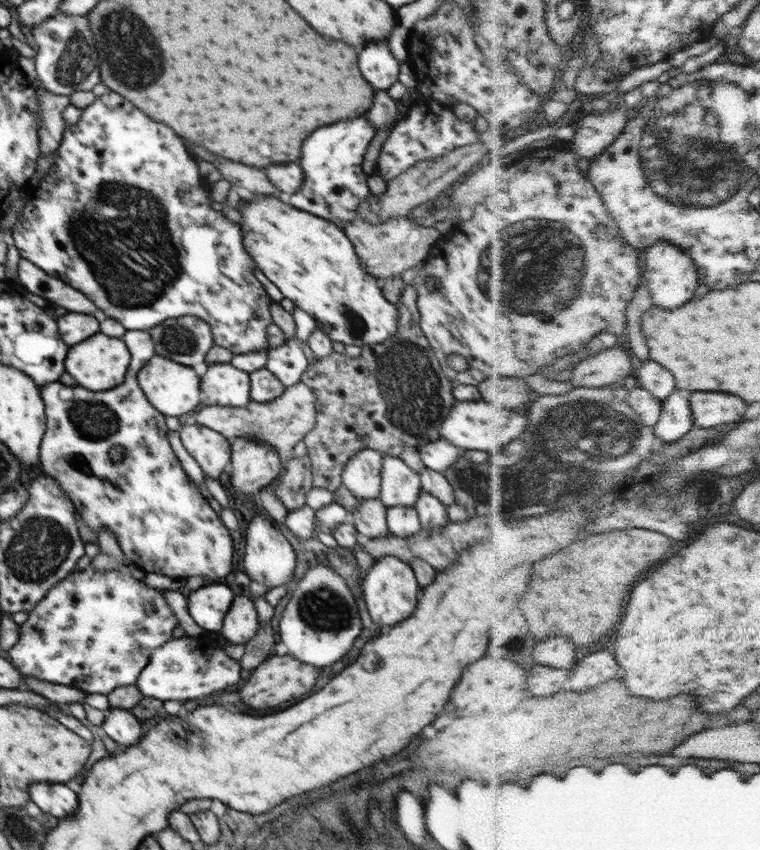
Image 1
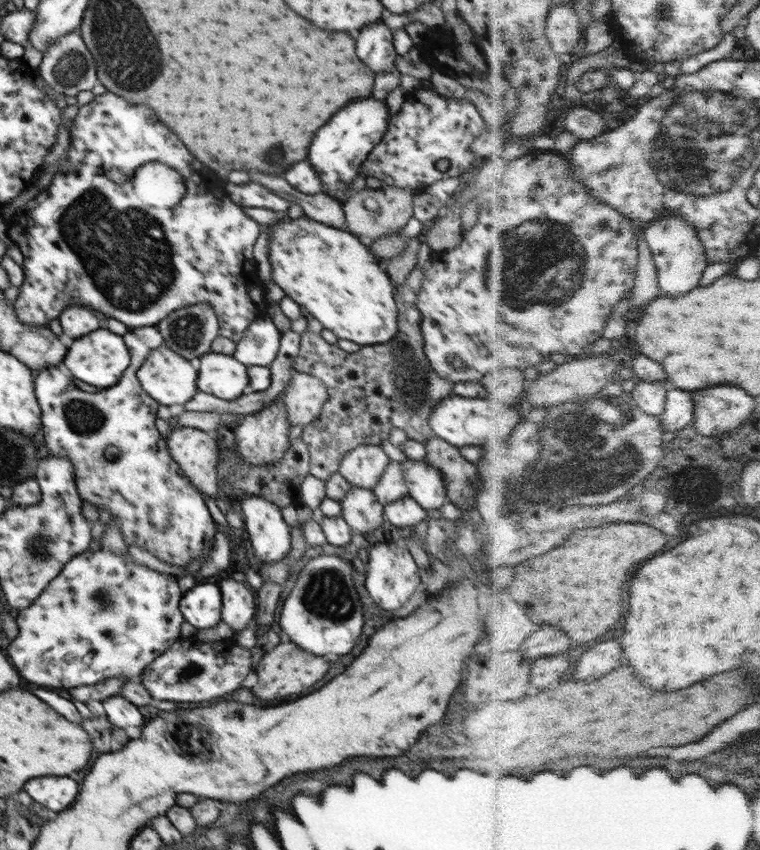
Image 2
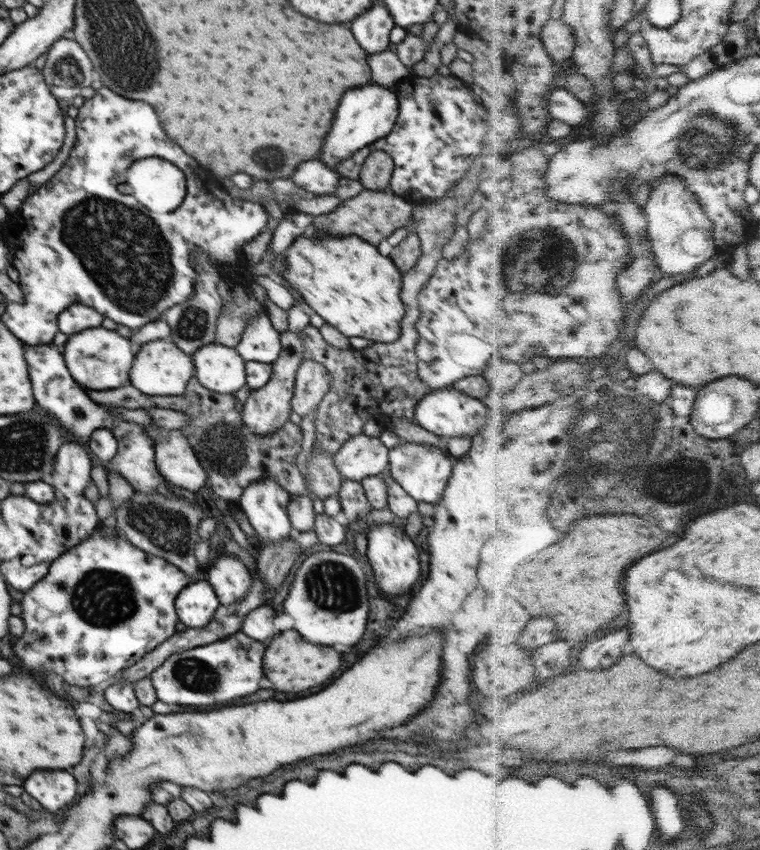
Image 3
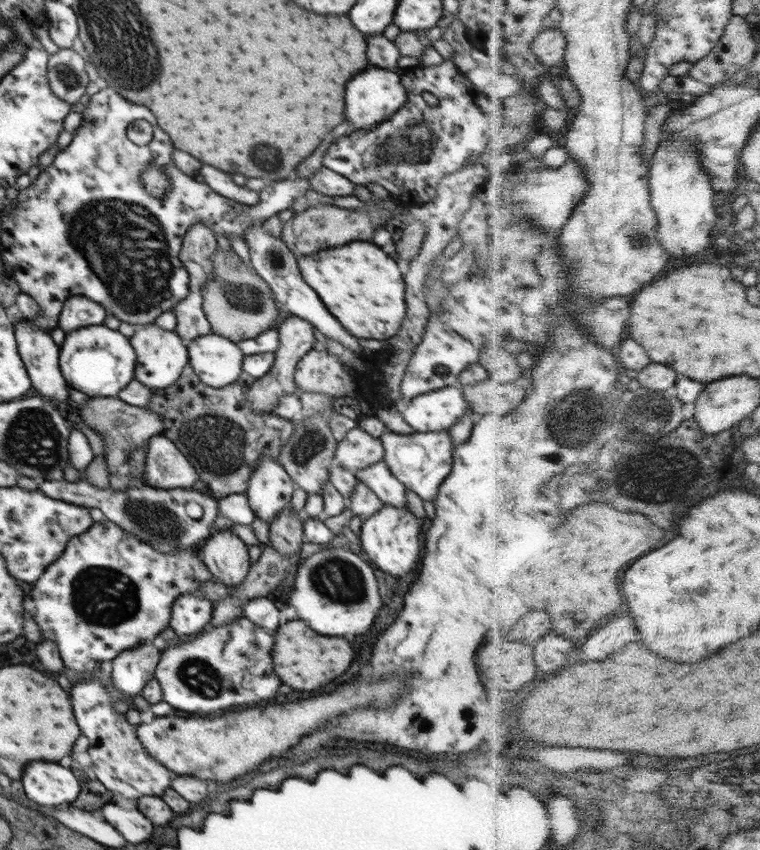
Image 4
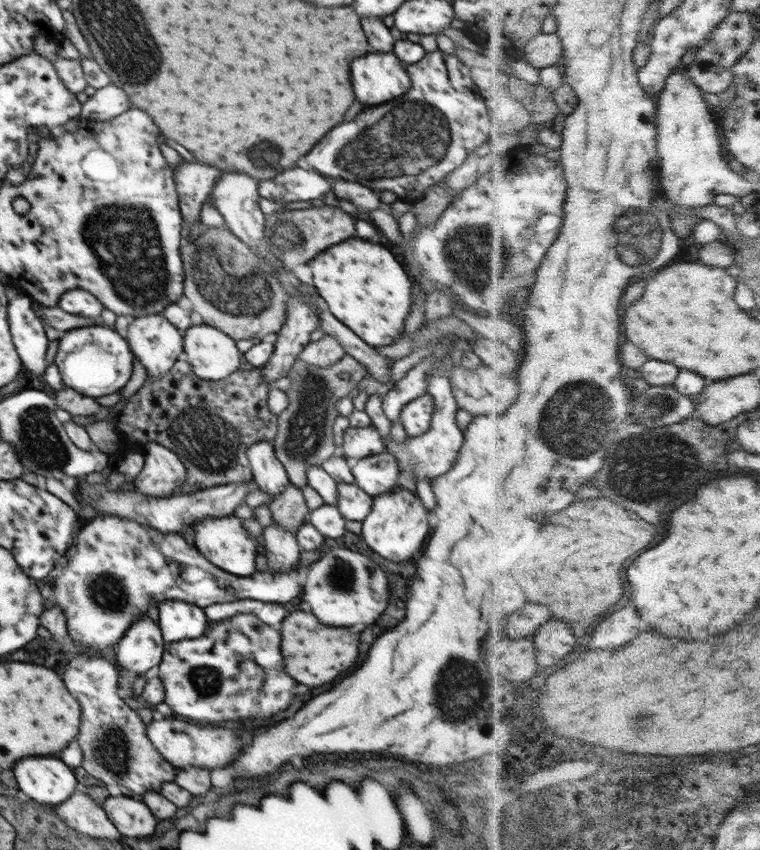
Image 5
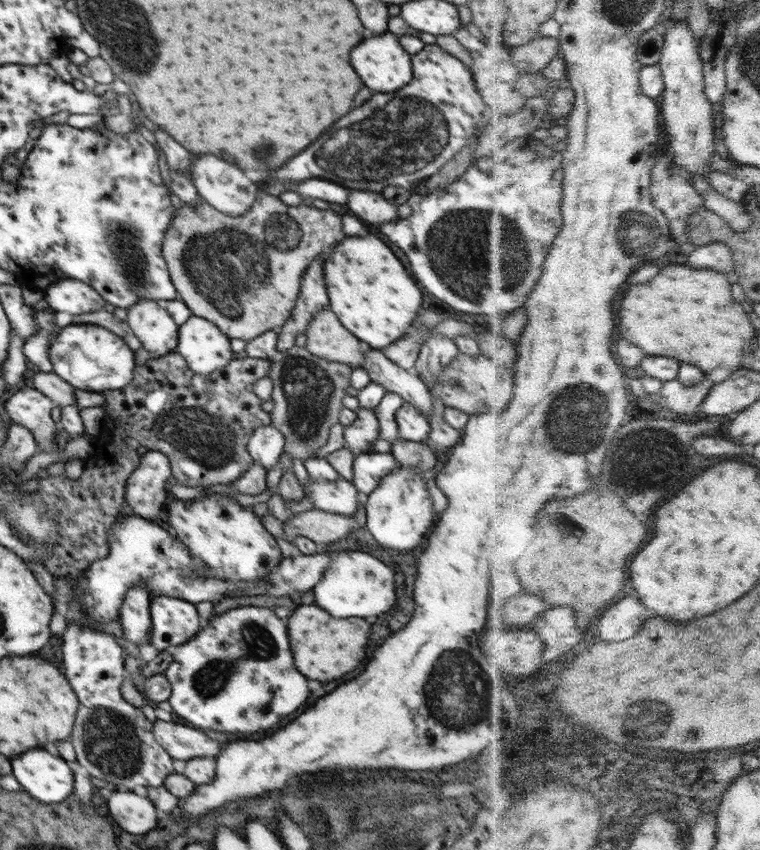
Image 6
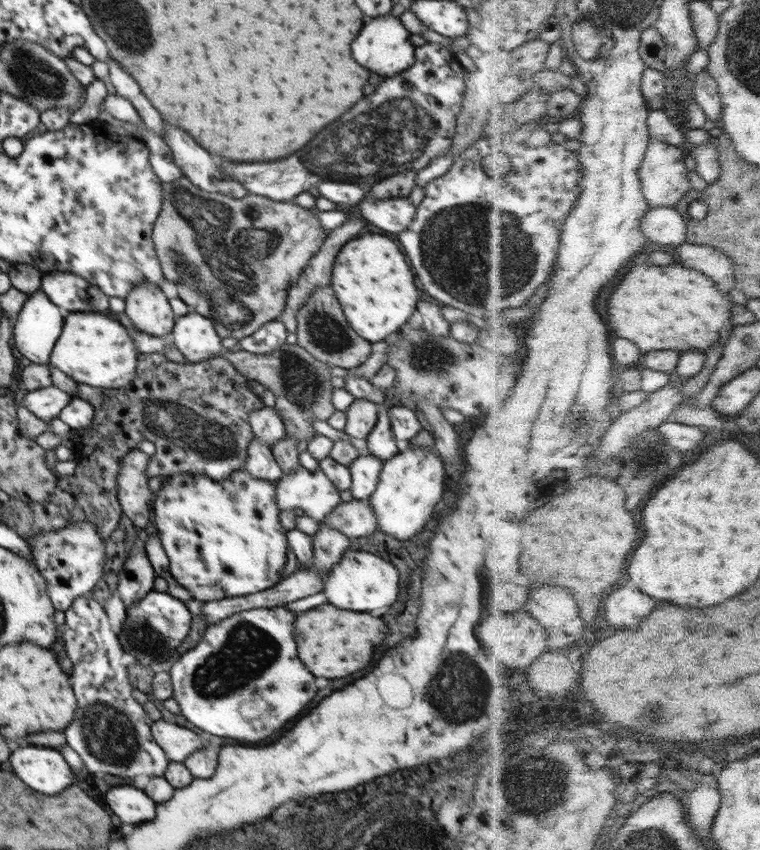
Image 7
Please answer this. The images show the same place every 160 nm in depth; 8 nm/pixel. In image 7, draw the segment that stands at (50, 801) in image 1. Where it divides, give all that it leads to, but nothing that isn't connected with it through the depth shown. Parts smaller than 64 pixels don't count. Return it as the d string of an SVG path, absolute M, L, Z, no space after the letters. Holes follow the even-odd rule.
M34 745L11 751L9 761L15 775L31 790L50 795L61 793L75 781L75 773L61 752Z

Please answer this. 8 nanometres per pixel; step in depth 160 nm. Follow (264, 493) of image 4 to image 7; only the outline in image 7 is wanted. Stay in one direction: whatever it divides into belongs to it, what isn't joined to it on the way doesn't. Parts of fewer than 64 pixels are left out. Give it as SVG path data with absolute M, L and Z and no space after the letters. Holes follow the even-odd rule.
M262 407L249 414L249 423L255 438L272 445L276 444L287 432L278 411L272 407Z

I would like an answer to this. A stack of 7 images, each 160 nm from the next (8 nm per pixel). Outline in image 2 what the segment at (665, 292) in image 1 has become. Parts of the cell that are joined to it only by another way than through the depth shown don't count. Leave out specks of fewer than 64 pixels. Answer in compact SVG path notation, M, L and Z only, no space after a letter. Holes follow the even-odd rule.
M669 210L662 218L648 223L645 236L654 251L663 292L678 298L682 294L690 294L700 286L702 276L710 264L709 253L705 242L702 242L698 234L697 227L692 222L681 214L675 214L673 210Z

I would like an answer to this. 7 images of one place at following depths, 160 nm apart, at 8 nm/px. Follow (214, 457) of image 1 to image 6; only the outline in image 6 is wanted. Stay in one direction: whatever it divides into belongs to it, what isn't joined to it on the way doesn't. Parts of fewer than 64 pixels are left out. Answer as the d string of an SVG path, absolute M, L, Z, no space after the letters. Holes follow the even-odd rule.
M148 451L142 457L136 457L136 466L130 477L124 482L124 498L135 512L135 516L146 520L161 520L166 503L171 498L166 483L172 477L170 460L158 451Z

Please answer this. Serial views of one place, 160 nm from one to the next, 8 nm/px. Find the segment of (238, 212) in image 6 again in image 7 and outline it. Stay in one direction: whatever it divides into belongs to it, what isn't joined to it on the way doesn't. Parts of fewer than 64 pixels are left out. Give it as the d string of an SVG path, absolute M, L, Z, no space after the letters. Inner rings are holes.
M166 124L166 144L171 148L174 162L183 170L183 176L204 192L219 192L230 198L242 199L250 192L218 166L218 162L200 148L190 134Z

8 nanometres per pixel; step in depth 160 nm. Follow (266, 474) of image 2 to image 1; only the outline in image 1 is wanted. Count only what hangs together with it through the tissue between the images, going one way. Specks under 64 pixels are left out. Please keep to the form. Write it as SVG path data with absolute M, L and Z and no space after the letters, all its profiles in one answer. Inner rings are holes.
M309 456L288 460L286 471L268 485L274 490L278 500L284 503L289 511L306 505L306 495L313 488L313 475Z

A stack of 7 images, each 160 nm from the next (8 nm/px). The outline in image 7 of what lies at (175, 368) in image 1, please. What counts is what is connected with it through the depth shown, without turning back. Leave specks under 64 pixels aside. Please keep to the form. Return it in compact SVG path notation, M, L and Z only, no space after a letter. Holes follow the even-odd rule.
M143 282L133 287L125 300L126 316L139 331L166 337L174 328L174 315L160 285Z

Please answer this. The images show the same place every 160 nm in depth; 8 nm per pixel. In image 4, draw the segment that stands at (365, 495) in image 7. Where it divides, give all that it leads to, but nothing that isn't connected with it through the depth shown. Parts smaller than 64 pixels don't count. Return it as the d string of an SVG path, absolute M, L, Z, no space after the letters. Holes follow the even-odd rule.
M384 460L376 465L368 466L368 469L353 472L353 475L357 481L364 482L384 505L396 508L406 507L407 489L392 475Z

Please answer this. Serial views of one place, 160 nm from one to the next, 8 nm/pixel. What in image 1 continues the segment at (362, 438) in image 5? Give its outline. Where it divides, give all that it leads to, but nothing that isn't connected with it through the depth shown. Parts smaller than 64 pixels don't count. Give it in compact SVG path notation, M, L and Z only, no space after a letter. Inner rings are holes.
M360 450L344 466L341 484L358 500L379 499L383 458L378 450Z

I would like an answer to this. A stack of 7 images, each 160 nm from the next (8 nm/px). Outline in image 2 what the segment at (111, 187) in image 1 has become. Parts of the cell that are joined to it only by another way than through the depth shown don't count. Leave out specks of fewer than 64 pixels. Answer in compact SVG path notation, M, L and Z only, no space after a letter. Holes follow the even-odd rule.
M106 91L103 94L96 95L92 99L92 102L79 108L78 115L72 122L70 134L70 146L67 148L68 161L62 166L60 172L57 172L53 176L48 188L43 188L36 197L31 198L22 208L19 208L16 217L9 223L9 238L13 242L13 245L22 252L22 256L24 256L22 268L25 277L22 285L19 286L20 295L18 295L18 298L13 303L18 318L27 325L49 327L50 321L60 316L60 313L66 309L68 302L82 302L82 304L92 304L94 310L106 314L108 318L116 318L116 320L120 320L122 324L126 324L126 326L130 326L130 328L140 328L140 326L156 326L158 322L164 320L168 314L175 310L180 310L193 304L208 303L219 317L219 335L225 336L234 342L239 342L246 334L251 322L260 315L256 302L254 302L252 296L250 296L250 284L248 284L248 280L246 280L244 274L256 270L256 263L254 262L254 258L252 258L252 248L254 248L256 239L260 236L260 230L263 226L255 220L252 220L249 216L246 216L246 214L243 213L242 206L236 206L236 204L232 204L230 200L226 200L224 188L220 188L220 190L218 190L218 188L214 189L214 182L212 182L212 180L208 182L208 176L212 178L214 174L212 174L208 168L204 168L202 162L198 162L192 154L188 154L188 150L186 150L186 146L180 142L180 138L178 138L176 134L172 134L172 130L170 130L164 122L160 122L158 116L154 114L154 110L150 110L148 106L130 104L130 102L126 102L125 98L120 98L120 96L114 94L112 91ZM188 158L190 158L190 164L188 164ZM155 160L171 166L176 172L179 172L186 181L186 194L176 206L168 207L168 210L156 210L156 208L150 208L150 206L142 204L142 202L140 202L141 197L133 187L135 171L147 162L154 162ZM110 170L120 170L120 172L126 176L126 180L122 184L113 182L108 177ZM192 176L198 176L198 178L200 178L200 184L198 184L198 178L192 178ZM202 180L204 180L204 182L202 182ZM216 190L218 190L218 194ZM130 208L132 208L132 210L138 210L138 212L118 212L118 210L130 210ZM168 224L170 224L170 234L172 234L170 240L168 240L168 234L166 234L166 232L162 234L162 228L166 228ZM156 228L160 230L158 236L154 236L154 232L152 232L152 230L156 230ZM96 242L112 242L112 244L96 244ZM82 256L84 256L84 258L82 258ZM72 288L74 288L74 290L72 290Z

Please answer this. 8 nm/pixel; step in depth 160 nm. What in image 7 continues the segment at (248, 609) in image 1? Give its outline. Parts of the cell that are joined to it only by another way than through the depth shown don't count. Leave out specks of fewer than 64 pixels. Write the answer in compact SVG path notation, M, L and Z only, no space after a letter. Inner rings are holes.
M239 469L234 471L230 477L222 481L214 481L204 475L174 475L174 477L164 478L162 489L155 494L153 501L152 530L160 535L161 544L169 558L169 571L177 580L178 584L186 587L194 600L204 604L208 602L220 601L226 598L248 596L258 592L263 592L272 588L282 580L280 573L287 561L288 541L287 531L280 523L279 508L276 504L275 486L270 481L254 479L246 471Z

